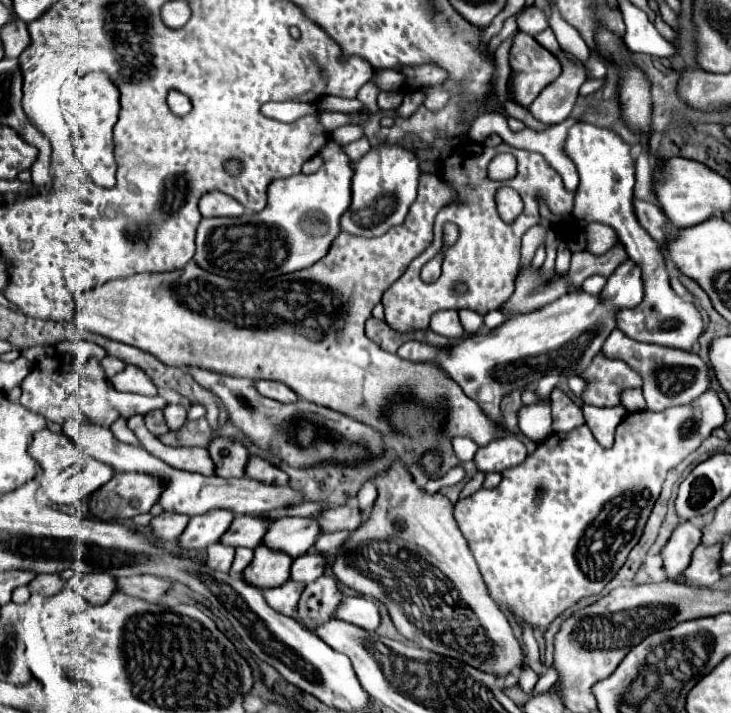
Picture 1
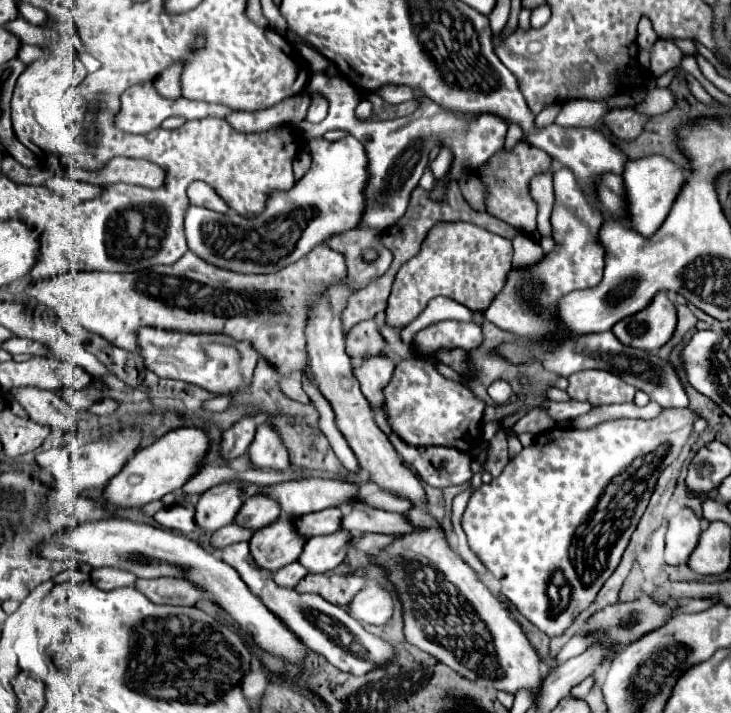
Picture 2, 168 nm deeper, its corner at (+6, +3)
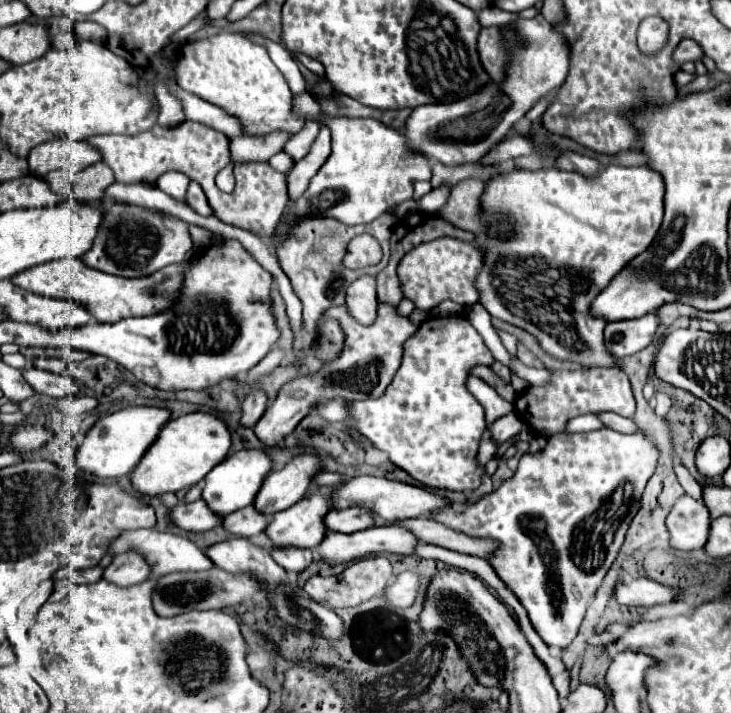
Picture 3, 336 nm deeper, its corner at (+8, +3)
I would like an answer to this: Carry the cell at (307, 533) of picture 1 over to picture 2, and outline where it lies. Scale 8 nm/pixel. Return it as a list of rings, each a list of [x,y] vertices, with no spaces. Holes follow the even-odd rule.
[[[327,508],[315,514],[305,514],[297,520],[297,530],[305,534],[307,538],[313,536],[323,536],[323,534],[333,534],[341,528],[341,510],[339,508]]]

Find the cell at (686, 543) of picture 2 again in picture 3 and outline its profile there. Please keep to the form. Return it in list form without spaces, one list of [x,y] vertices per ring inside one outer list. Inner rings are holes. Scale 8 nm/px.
[[[681,496],[673,510],[667,516],[667,530],[669,530],[669,546],[675,550],[701,550],[709,536],[711,516],[705,504]]]

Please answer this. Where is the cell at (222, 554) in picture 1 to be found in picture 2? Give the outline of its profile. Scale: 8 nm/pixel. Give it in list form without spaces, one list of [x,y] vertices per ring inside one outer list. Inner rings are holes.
[[[229,524],[229,526],[223,526],[221,530],[213,532],[211,536],[211,544],[221,550],[233,542],[241,542],[241,540],[251,540],[253,536],[253,530],[251,528],[245,528],[245,526],[239,526],[239,524]]]

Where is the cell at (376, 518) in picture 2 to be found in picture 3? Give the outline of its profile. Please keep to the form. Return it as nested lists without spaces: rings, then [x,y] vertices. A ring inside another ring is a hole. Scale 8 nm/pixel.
[[[409,518],[405,522],[393,522],[393,524],[409,526],[409,530],[413,530],[413,534],[417,534],[417,538],[421,538],[421,542],[443,546],[443,548],[463,552],[463,554],[489,558],[489,554],[497,548],[497,544],[493,540],[471,538],[471,536],[461,534],[457,530],[451,530],[431,518]]]

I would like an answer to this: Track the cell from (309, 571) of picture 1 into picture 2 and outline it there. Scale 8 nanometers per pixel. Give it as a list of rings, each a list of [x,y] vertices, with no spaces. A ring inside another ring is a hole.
[[[339,530],[335,534],[309,538],[303,554],[299,556],[299,562],[303,562],[303,566],[307,566],[307,570],[315,574],[329,572],[345,560],[347,556],[345,548],[351,542],[351,538],[353,536],[349,530]]]

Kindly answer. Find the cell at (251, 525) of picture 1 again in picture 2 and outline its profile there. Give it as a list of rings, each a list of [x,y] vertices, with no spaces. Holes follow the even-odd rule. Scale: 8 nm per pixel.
[[[255,494],[245,500],[235,522],[239,522],[241,526],[251,526],[253,530],[259,530],[259,528],[275,522],[279,518],[279,512],[281,512],[281,508],[275,498],[271,498],[267,494]]]

